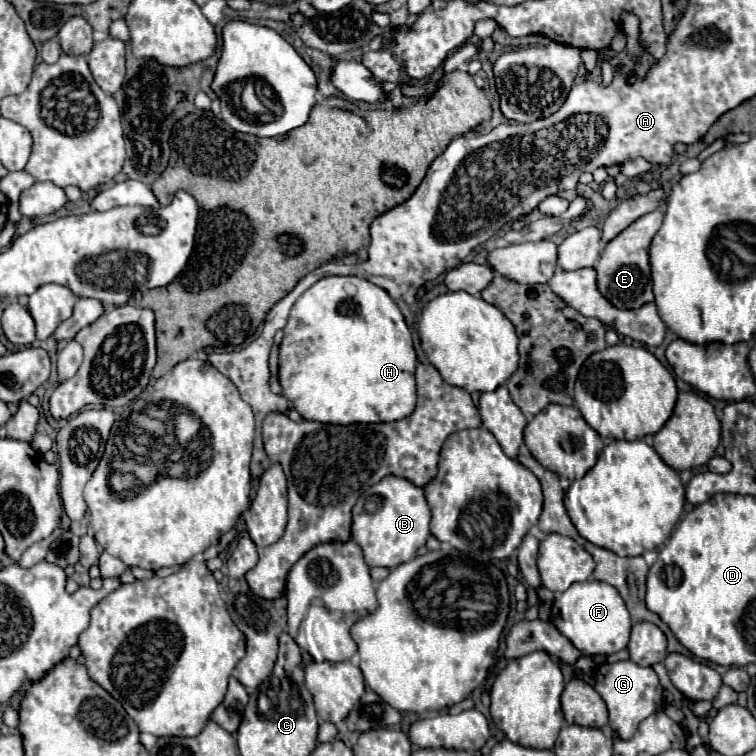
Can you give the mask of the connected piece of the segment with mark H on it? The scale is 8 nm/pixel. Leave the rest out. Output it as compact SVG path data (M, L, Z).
M325 276L291 308L279 346L279 382L285 398L305 418L323 424L395 422L415 410L417 356L399 306L377 284L357 276Z

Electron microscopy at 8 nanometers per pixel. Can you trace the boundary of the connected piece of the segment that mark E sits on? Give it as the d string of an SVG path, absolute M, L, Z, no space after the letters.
M653 210L639 220L635 220L629 228L625 228L617 238L605 244L599 264L597 264L597 282L601 294L611 300L617 308L641 308L647 302L653 302L651 290L651 270L649 270L649 246L657 230L663 222L663 212Z

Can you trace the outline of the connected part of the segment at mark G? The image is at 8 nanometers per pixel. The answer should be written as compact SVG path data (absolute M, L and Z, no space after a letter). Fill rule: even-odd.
M631 660L599 666L597 676L595 676L595 690L605 700L607 710L609 710L609 728L619 738L631 738L637 726L645 718L649 718L649 714L655 714L663 706L663 688L659 684L655 670L637 666Z

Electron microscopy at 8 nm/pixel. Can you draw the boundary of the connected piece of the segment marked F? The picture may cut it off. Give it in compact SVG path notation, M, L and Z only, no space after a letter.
M597 580L575 582L569 586L569 590L559 594L551 608L551 622L561 634L565 634L565 638L573 642L577 650L589 656L613 654L623 650L629 642L631 632L631 618L623 598L613 586Z

